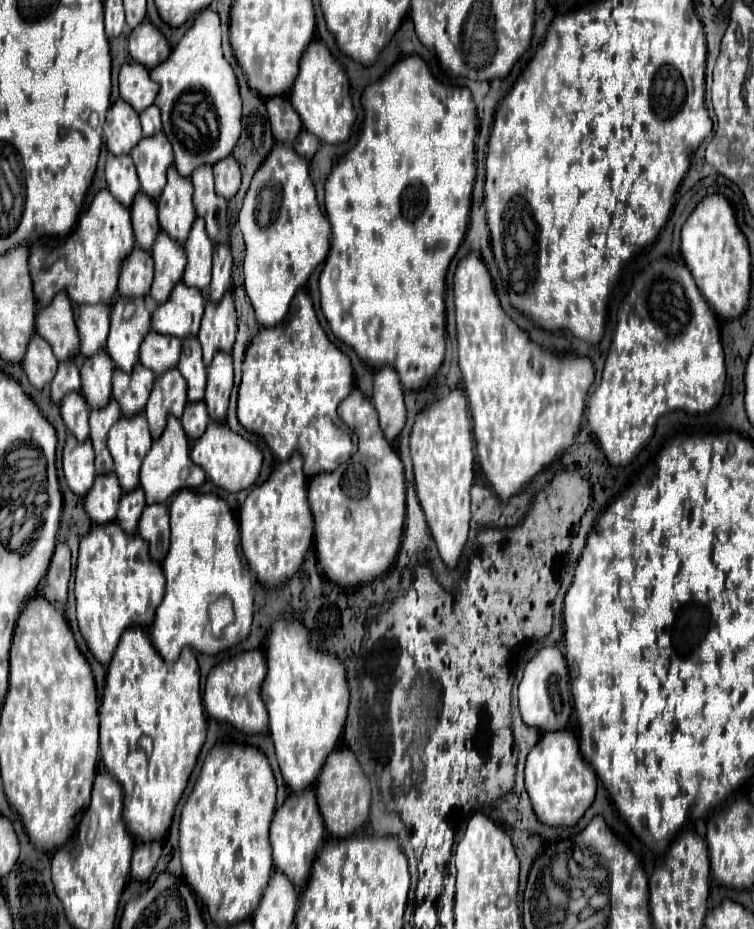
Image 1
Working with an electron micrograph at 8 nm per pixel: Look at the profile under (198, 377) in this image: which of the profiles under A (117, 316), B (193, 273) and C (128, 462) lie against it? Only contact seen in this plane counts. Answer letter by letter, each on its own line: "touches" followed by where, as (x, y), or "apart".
A: apart
B: apart
C: apart

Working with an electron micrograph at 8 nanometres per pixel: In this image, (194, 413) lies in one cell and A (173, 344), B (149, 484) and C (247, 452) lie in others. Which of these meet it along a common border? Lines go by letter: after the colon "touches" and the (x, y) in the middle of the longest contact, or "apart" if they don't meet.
A: apart
B: touches (184, 431)
C: touches (202, 433)

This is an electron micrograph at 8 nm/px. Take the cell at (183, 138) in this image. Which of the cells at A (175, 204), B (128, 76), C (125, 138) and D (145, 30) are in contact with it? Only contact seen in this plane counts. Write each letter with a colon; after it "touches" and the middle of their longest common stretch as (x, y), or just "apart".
A: touches (179, 172)
B: touches (157, 83)
C: apart
D: touches (162, 61)

